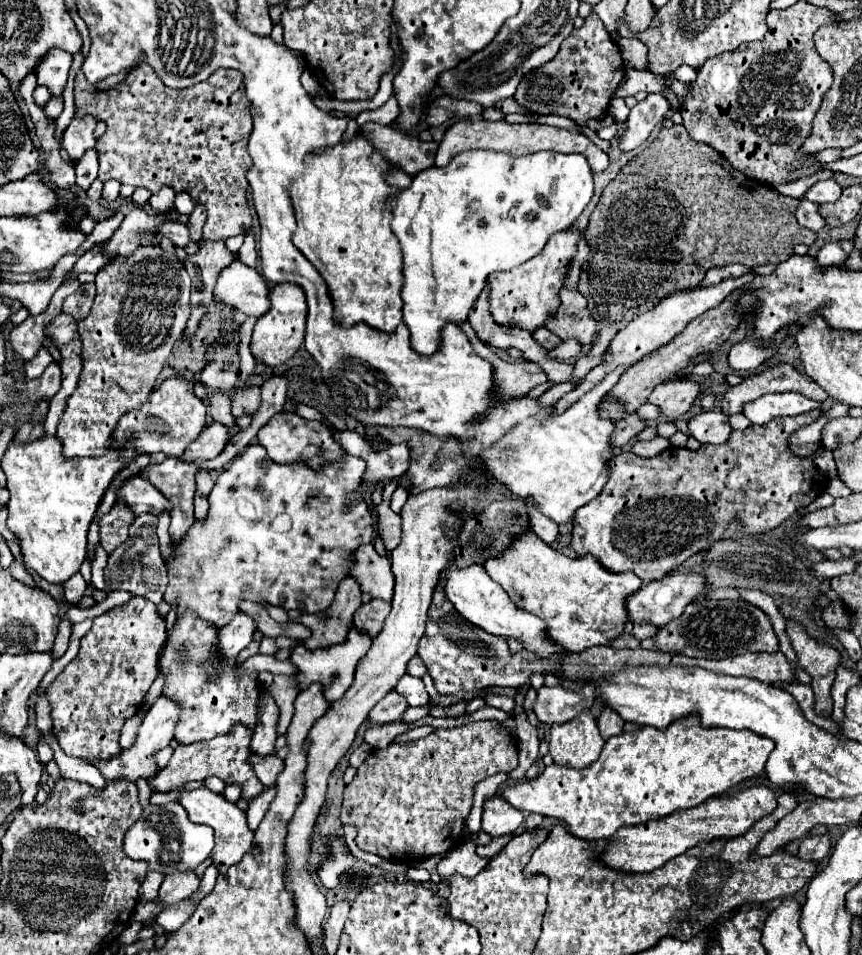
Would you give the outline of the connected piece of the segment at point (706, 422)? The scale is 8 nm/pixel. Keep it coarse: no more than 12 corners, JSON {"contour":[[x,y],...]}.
{"contour":[[703,411],[689,419],[699,443],[725,443],[731,425],[725,413]]}

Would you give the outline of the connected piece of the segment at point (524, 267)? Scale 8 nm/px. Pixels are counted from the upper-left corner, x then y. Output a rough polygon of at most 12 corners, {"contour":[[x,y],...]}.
{"contour":[[577,229],[487,277],[495,323],[545,327],[561,305]]}

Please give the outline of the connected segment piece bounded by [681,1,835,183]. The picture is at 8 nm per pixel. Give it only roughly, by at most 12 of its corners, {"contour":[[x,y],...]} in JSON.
{"contour":[[829,9],[767,15],[707,59],[683,125],[737,171],[789,183],[831,67]]}

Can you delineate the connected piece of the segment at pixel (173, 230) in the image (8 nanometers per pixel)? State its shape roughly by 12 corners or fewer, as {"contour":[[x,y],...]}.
{"contour":[[163,223],[153,235],[141,233],[141,245],[159,245],[163,237],[177,247],[189,243],[185,223]]}

